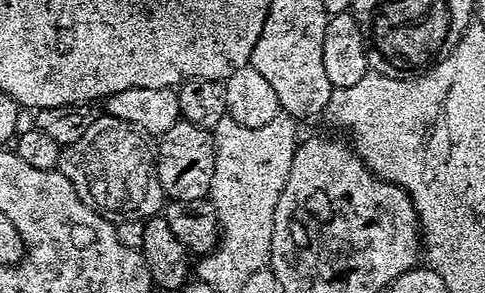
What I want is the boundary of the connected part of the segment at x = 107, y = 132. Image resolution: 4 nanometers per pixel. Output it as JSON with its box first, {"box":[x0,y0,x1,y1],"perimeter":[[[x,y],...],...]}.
{"box":[57,115,167,219],"perimeter":[[[108,115],[94,119],[91,127],[83,131],[83,139],[79,139],[79,143],[71,143],[62,148],[57,169],[73,184],[79,199],[92,205],[102,215],[112,215],[117,219],[148,219],[158,216],[167,201],[157,178],[155,145],[149,134],[140,132],[133,125],[116,122]]]}

